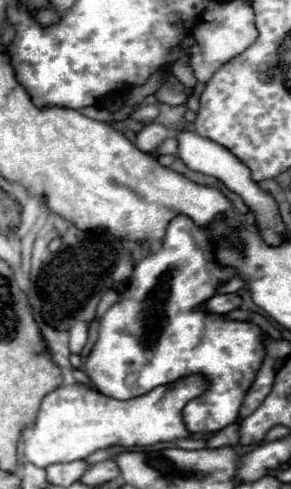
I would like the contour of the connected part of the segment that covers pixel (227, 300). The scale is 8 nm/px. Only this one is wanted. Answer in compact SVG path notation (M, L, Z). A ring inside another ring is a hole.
M214 295L208 301L204 301L204 305L200 305L200 309L208 311L208 313L228 313L232 309L240 307L240 297L238 295Z

